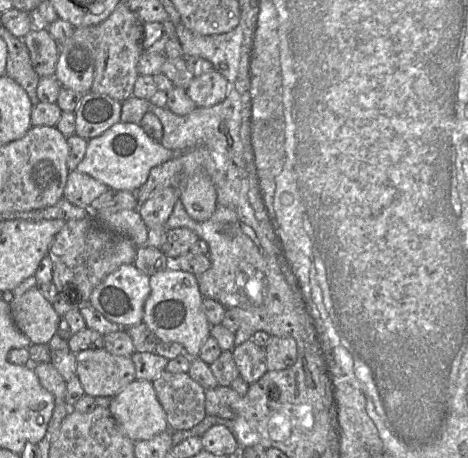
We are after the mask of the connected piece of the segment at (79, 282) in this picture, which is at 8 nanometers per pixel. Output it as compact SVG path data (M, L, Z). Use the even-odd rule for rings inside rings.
M92 217L69 220L49 247L52 283L58 292L73 290L78 300L89 302L92 291L106 276L122 265L134 264L137 249L132 240L112 233Z

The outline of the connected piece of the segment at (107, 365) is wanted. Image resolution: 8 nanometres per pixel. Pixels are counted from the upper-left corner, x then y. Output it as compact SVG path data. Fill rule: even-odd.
M104 347L76 354L77 377L86 395L114 397L133 382L135 366L129 356L116 356Z

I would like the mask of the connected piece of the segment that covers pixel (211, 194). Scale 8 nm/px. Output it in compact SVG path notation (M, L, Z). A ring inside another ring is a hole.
M196 171L183 189L179 189L179 200L188 215L195 221L208 220L216 209L216 188L205 171Z

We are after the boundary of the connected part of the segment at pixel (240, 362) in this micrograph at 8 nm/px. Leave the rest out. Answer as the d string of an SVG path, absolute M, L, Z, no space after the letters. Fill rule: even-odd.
M252 339L234 346L231 351L239 376L249 385L268 371L265 348L258 346Z

